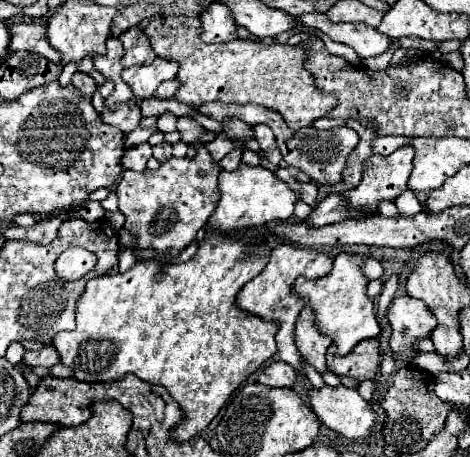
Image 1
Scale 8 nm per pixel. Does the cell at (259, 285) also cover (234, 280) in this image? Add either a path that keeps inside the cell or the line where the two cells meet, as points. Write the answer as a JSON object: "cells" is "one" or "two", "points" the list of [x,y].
{"cells":"two","points":[[268,259],[262,272],[257,273],[257,276],[246,282],[236,296],[237,307],[243,310]]}

